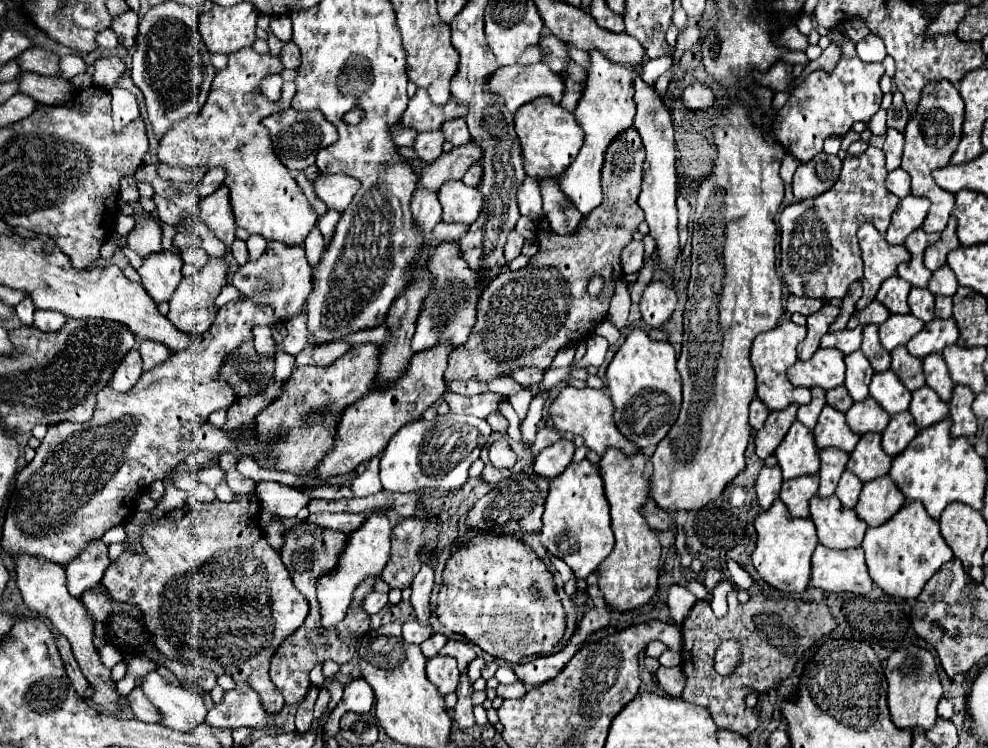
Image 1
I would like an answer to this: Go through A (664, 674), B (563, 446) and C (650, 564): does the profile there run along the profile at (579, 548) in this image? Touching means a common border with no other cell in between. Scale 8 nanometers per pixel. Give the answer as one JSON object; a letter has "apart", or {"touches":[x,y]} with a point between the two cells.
{"A":"apart","B":{"touches":[562,472]},"C":{"touches":[610,519]}}

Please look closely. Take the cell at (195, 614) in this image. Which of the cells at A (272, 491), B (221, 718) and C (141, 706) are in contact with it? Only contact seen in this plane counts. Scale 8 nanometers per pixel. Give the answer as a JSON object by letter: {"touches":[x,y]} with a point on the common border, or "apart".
{"A":{"touches":[258,499]},"B":{"touches":[259,697]},"C":"apart"}

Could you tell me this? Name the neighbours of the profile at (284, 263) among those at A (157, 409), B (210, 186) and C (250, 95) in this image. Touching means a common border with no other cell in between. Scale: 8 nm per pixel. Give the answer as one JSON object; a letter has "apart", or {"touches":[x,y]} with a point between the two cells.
{"A":{"touches":[260,307]},"B":"apart","C":{"touches":[284,244]}}

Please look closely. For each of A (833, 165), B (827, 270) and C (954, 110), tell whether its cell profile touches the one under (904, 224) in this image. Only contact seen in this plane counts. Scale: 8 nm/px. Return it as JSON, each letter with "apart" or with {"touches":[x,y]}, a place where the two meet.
{"A":"apart","B":{"touches":[891,215]},"C":{"touches":[928,208]}}

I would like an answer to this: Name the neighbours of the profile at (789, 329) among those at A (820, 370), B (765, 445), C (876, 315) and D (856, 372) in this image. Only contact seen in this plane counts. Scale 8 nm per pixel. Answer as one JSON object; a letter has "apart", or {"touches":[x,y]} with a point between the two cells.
{"A":{"touches":[791,382]},"B":{"touches":[786,406]},"C":"apart","D":"apart"}

